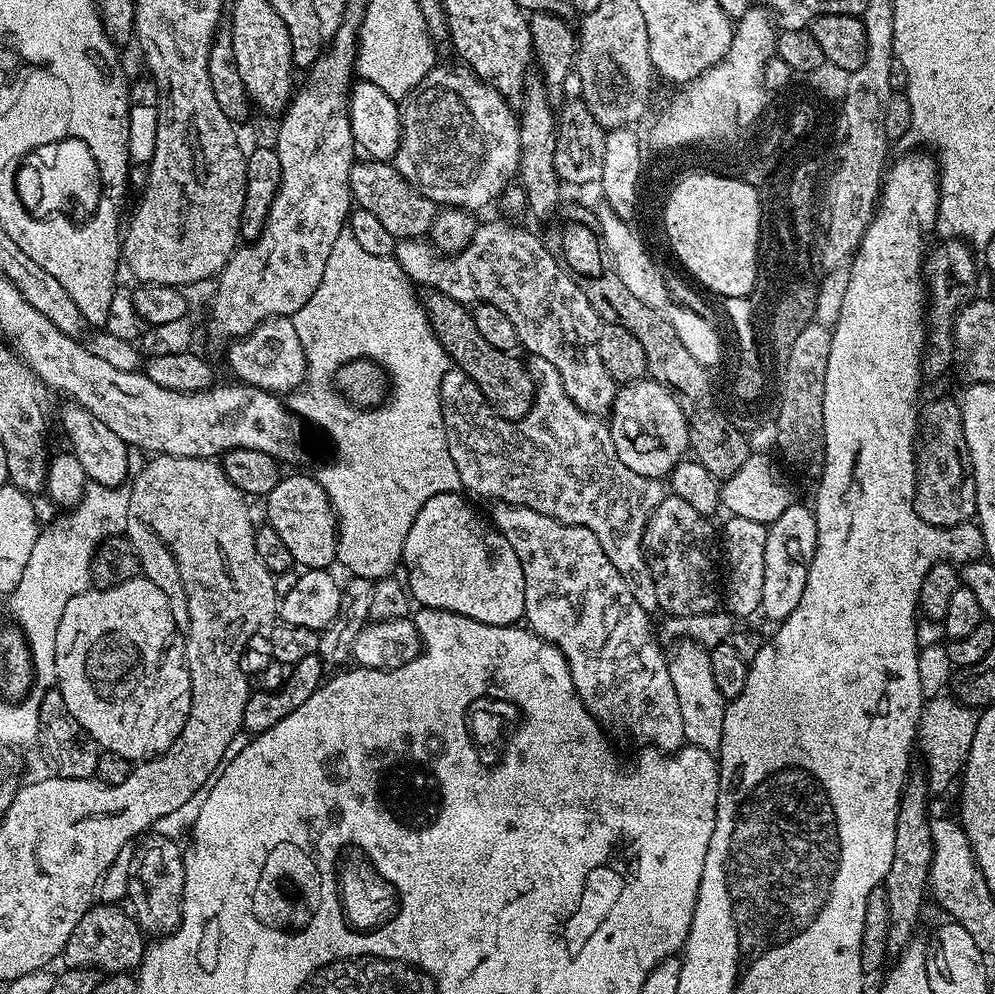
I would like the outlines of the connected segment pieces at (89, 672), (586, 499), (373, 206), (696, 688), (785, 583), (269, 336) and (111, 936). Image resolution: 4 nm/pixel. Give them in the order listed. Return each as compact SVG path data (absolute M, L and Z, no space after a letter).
M137 578L122 582L122 586L89 590L70 598L70 602L66 602L66 610L62 610L62 622L58 622L54 659L56 684L62 698L66 698L66 710L70 710L70 714L86 714L86 706L98 704L98 698L110 698L114 704L120 704L122 714L144 714L146 710L146 724L162 726L154 730L154 736L162 738L162 744L158 744L160 738L156 740L157 754L167 752L180 737L192 705L188 657L184 655L184 637L176 628L170 602L153 580Z
M533 355L527 357L526 363L528 365L528 373L532 375L536 383L536 400L532 404L532 409L521 420L504 420L497 416L492 411L492 407L484 402L484 396L478 390L476 383L461 368L449 367L447 374L442 378L440 405L444 415L444 433L448 439L450 458L454 458L454 466L458 466L461 485L465 489L469 488L467 491L473 497L485 496L488 502L516 504L519 508L529 508L543 516L560 520L563 524L577 524L583 528L588 528L598 538L598 542L602 542L602 550L606 550L606 558L610 558L610 562L614 562L617 570L628 579L630 594L634 594L634 598L638 598L638 606L642 606L642 610L646 610L649 614L655 613L659 609L660 603L658 602L658 590L654 590L654 578L650 574L648 559L644 556L644 531L650 514L664 501L666 495L665 485L661 481L651 480L642 474L634 474L634 470L630 470L630 466L622 463L622 458L618 458L618 450L614 450L611 427L601 417L586 414L582 410L578 410L578 406L574 406L574 402L568 397L566 390L562 386L562 378L559 376L558 370L554 370L552 363L546 362L546 358Z
M371 158L357 159L352 165L350 174L350 190L353 201L359 207L370 210L396 236L397 241L415 240L429 235L432 223L436 218L438 205L426 198L417 188L407 184L391 163Z
M687 638L668 656L670 682L674 682L674 694L678 694L678 706L682 709L682 730L684 739L691 747L701 748L713 754L719 753L722 742L722 722L726 701L714 683L710 670L709 649Z
M794 502L781 517L768 525L766 538L766 578L762 578L760 612L768 620L782 622L798 606L818 542L816 514L800 502Z
M287 316L263 320L249 336L241 336L239 340L231 341L227 348L228 364L236 375L233 377L249 388L260 388L273 394L291 394L305 383L308 363L298 342L298 334Z
M96 902L82 914L82 922L78 922L78 926L74 926L74 934L66 938L62 953L62 960L65 960L68 968L94 968L104 974L139 969L140 961L144 959L146 936L136 923L135 915L128 910L123 912L122 908Z

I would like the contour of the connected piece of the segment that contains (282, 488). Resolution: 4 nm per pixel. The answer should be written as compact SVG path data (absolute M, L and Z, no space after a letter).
M285 475L278 482L278 486L274 486L274 490L270 490L270 494L263 504L265 510L268 511L266 523L279 534L282 543L290 549L293 561L301 569L323 568L328 570L333 567L331 564L337 563L336 513L332 510L332 503L326 490L320 485L320 481L315 475Z

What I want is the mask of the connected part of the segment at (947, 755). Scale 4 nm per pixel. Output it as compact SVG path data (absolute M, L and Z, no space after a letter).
M950 696L931 697L925 703L916 730L916 746L926 762L924 768L929 789L933 793L944 791L963 771L963 762L967 759L978 720L979 713L975 709L966 707Z

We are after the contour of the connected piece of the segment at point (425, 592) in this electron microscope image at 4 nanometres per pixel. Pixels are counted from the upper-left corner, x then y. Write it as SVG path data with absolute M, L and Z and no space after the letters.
M447 492L434 494L434 498L430 498L422 510L418 510L418 518L414 518L414 526L410 526L410 534L406 534L404 543L402 568L408 571L406 587L411 599L415 603L417 600L424 610L446 610L490 626L507 628L519 625L524 620L526 606L526 574L522 574L522 562L518 562L514 546L506 542L495 524L485 517L484 521L472 509L471 502L467 495L460 492Z

